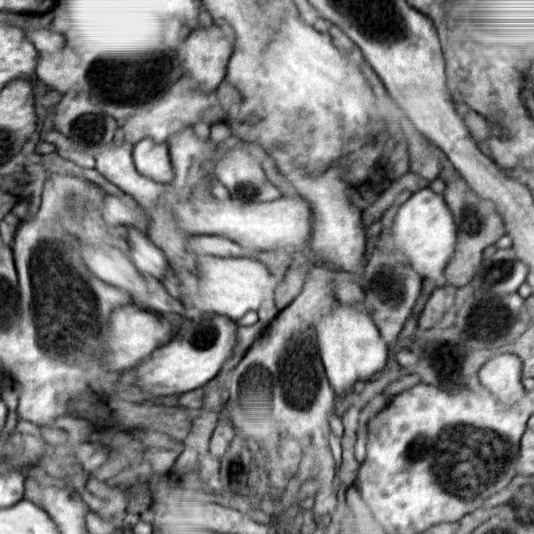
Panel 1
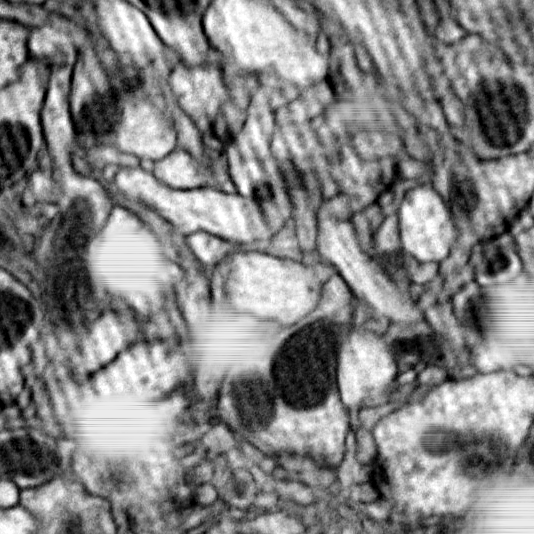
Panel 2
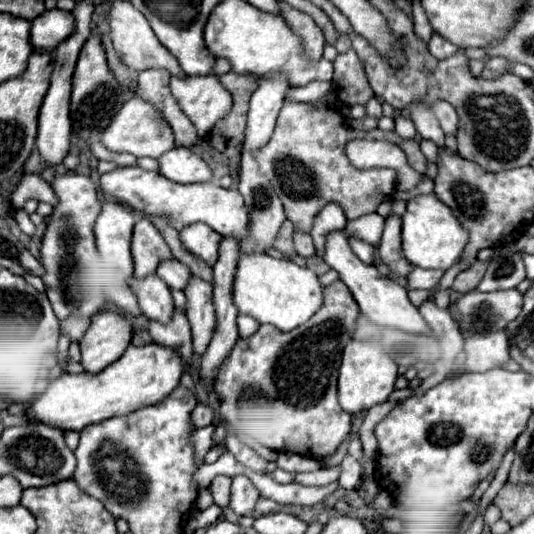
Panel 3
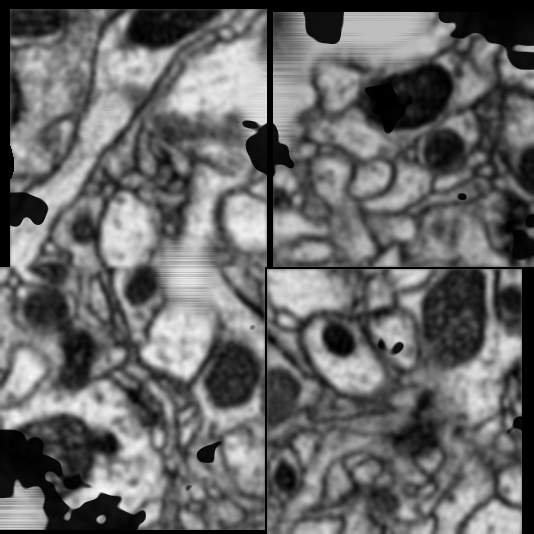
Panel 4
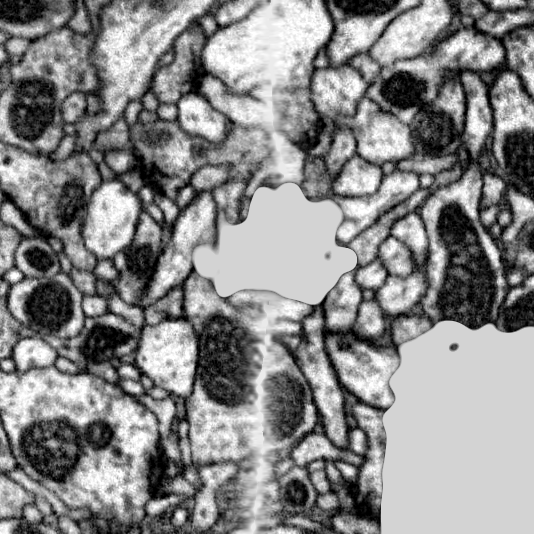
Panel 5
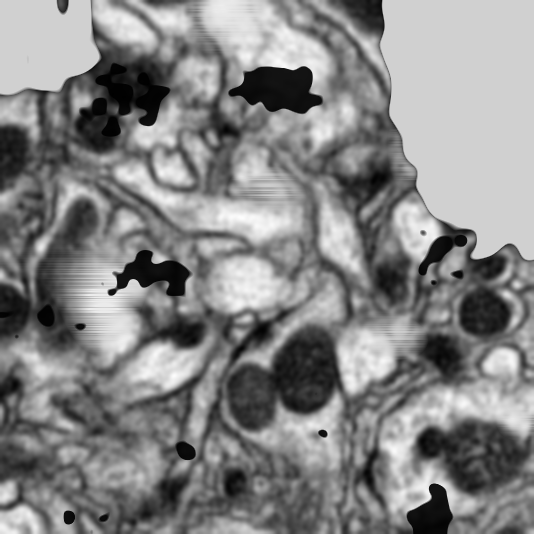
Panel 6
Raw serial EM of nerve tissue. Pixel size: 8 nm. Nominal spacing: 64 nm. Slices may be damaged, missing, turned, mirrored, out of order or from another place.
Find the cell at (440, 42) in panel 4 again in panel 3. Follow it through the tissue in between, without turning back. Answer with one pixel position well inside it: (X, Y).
(133, 40)

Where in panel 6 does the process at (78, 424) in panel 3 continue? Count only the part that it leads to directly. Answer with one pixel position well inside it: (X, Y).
(165, 364)

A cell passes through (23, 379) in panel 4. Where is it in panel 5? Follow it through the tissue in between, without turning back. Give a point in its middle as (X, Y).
(27, 354)

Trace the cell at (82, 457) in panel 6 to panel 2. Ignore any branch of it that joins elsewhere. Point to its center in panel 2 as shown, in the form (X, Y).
(68, 447)

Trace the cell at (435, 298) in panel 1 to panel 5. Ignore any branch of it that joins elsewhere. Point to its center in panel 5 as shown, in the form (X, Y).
(86, 282)

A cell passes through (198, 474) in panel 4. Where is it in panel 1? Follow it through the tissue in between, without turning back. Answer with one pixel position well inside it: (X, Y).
(309, 490)

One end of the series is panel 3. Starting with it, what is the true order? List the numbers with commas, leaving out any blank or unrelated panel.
3, 2, 5, 6, 1, 4

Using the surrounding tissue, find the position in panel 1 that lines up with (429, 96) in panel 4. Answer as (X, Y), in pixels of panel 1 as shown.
(109, 79)

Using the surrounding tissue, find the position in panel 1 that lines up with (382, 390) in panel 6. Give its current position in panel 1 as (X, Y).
(368, 389)

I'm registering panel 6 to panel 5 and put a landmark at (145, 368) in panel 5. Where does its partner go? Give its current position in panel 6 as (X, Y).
(388, 375)

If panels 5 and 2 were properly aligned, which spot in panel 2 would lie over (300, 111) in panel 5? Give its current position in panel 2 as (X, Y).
(232, 104)

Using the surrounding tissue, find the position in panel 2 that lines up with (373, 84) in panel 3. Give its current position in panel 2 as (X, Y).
(372, 76)

